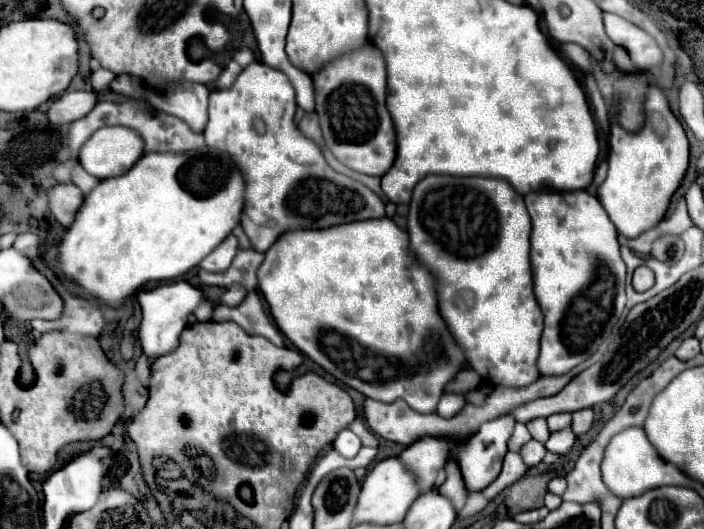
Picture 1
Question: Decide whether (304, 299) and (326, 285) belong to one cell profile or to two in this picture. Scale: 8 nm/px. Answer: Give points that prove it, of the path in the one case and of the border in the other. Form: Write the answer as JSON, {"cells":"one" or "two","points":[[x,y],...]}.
{"cells":"one","points":[[314,289]]}

